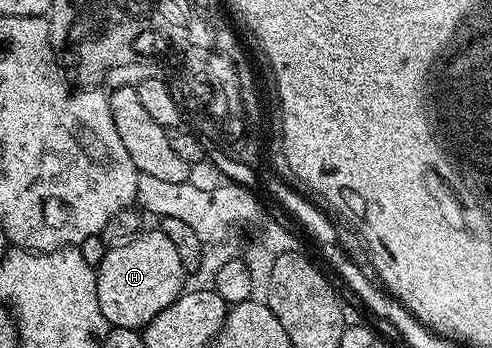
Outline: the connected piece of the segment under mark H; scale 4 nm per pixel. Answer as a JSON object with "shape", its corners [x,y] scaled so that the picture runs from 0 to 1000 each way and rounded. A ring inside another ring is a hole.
{"shape":[[[325,658],[289,661],[285,672],[260,687],[256,698],[220,713],[205,756],[195,759],[193,776],[201,888],[209,888],[209,911],[222,940],[248,940],[268,951],[295,943],[311,914],[331,899],[331,888],[339,888],[339,876],[348,876],[348,865],[360,859],[378,822],[376,764],[364,750],[364,727],[356,718],[356,704],[348,704],[346,687]]]}

